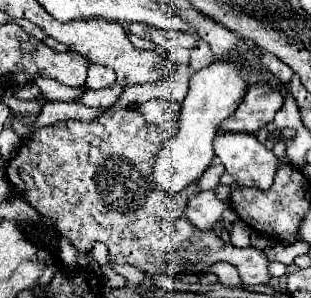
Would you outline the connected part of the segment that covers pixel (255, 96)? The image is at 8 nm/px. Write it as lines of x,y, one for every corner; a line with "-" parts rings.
270,82
252,84
244,100
236,108
236,112
220,124
220,130
256,134
274,118
274,114
282,108
282,104
284,104
284,94
280,86

